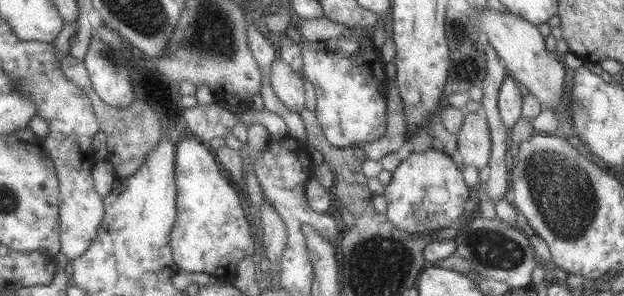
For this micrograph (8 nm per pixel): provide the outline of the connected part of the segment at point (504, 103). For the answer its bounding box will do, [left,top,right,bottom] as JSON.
[497,76,524,131]

